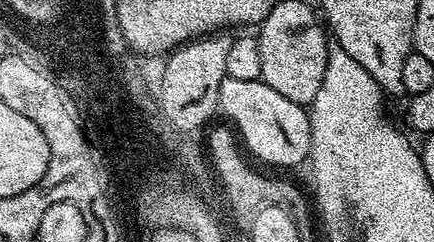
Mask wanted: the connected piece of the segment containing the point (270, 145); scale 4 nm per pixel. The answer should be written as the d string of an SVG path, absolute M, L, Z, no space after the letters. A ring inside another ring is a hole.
M224 78L219 112L229 117L243 148L268 165L300 165L308 161L310 119L308 109L278 95L264 81Z

